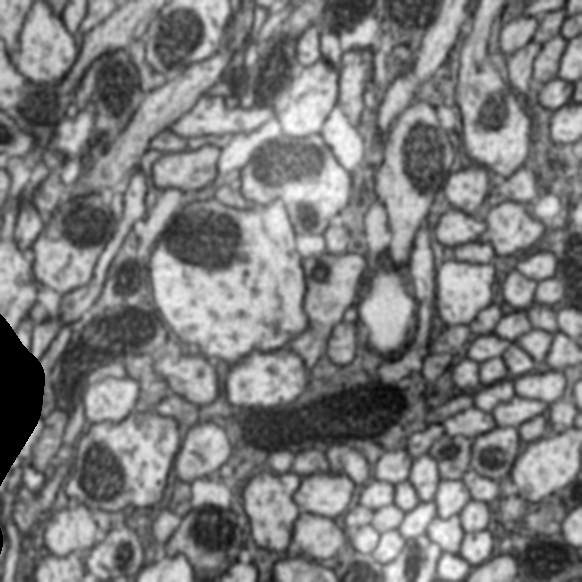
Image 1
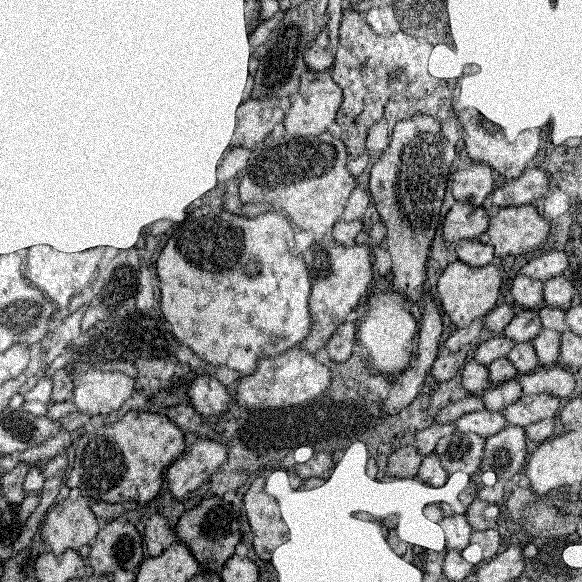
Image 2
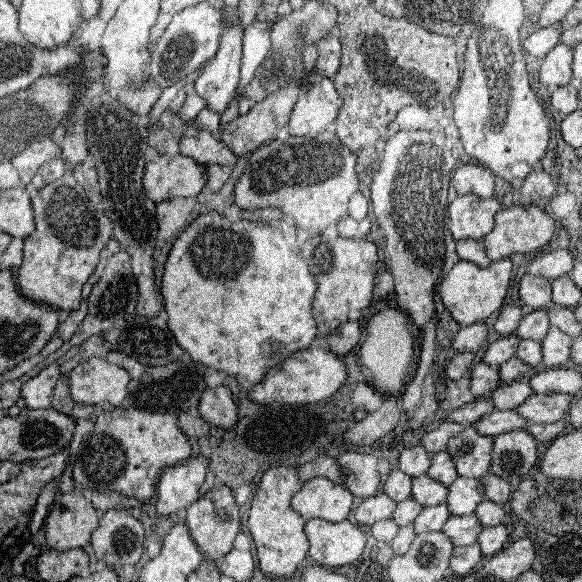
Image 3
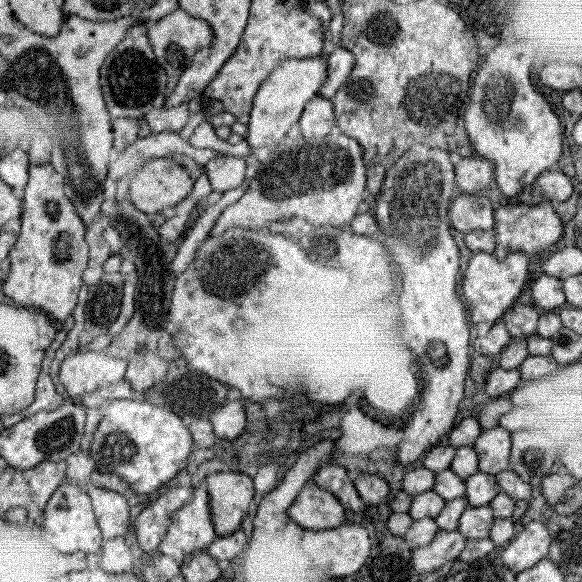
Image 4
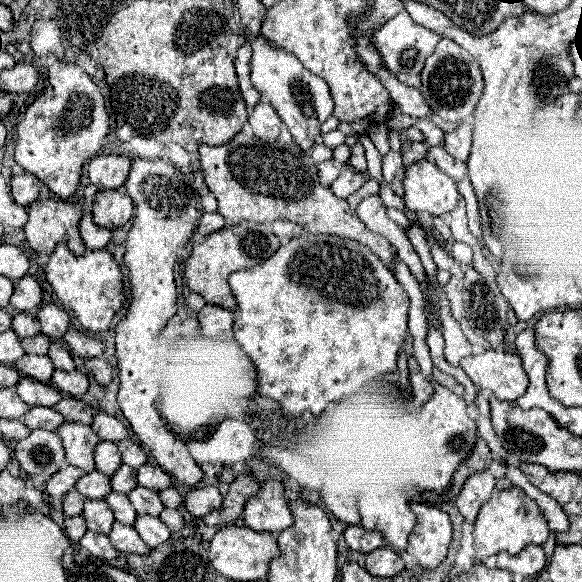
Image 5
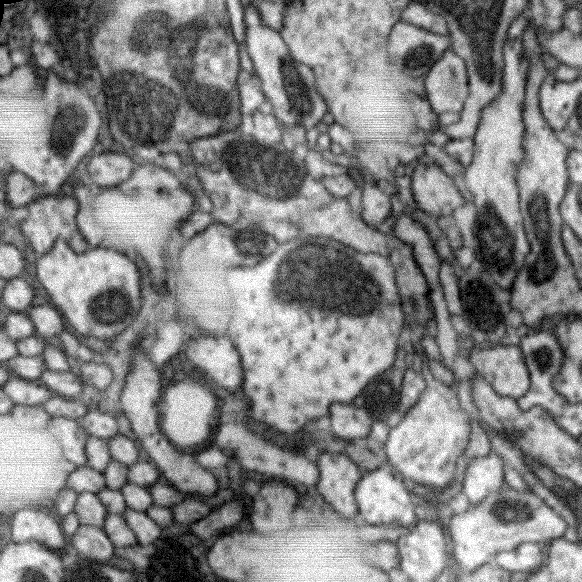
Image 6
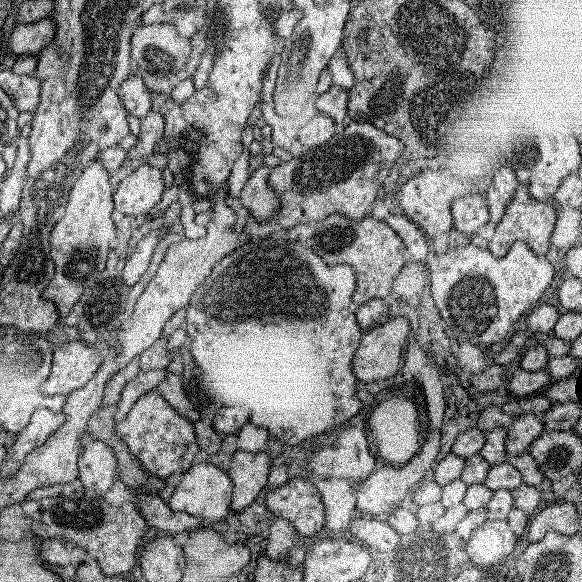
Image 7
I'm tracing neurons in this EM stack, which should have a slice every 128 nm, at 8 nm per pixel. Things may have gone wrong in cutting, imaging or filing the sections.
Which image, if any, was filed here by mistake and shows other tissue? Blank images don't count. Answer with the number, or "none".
none

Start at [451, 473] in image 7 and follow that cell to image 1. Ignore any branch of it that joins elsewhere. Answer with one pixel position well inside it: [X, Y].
[378, 495]

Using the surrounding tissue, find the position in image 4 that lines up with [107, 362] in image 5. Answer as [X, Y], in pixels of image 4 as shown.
[474, 362]

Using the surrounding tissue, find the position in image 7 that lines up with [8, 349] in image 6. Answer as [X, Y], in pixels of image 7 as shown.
[573, 349]

